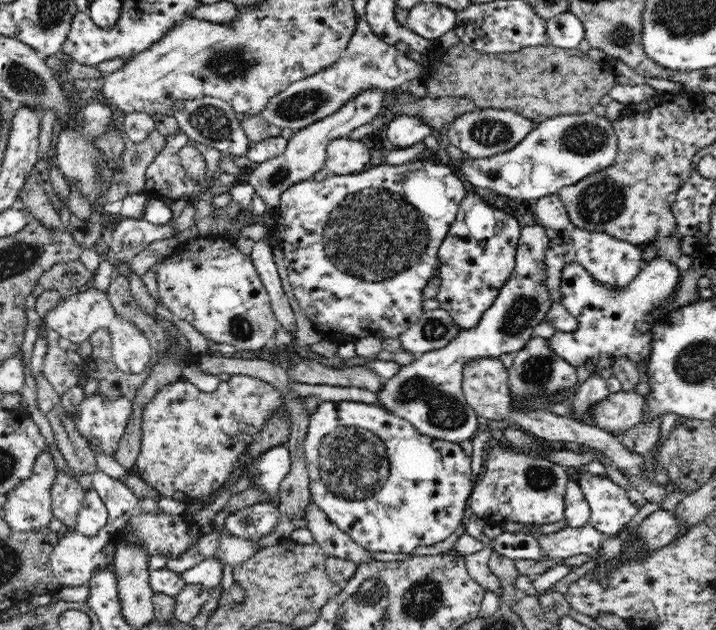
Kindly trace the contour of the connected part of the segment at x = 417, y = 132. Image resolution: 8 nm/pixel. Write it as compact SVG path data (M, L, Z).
M398 115L387 126L386 136L395 146L408 147L432 134L432 127L412 115Z

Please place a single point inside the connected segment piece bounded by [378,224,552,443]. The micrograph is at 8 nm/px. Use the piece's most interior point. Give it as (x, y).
(428, 393)

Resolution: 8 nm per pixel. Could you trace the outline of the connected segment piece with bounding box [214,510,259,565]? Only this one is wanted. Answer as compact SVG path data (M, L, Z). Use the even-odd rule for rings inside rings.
M217 510L214 517L216 530L221 534L218 545L218 559L223 565L242 565L245 561L252 559L259 552L259 544L256 541L238 538L226 533L226 516L223 510Z

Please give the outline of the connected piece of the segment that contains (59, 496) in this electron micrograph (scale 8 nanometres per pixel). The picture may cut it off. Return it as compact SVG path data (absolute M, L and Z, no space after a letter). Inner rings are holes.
M56 468L56 478L50 490L53 517L62 521L68 531L75 531L79 511L82 509L85 498L85 490L78 476L70 477L62 469Z

